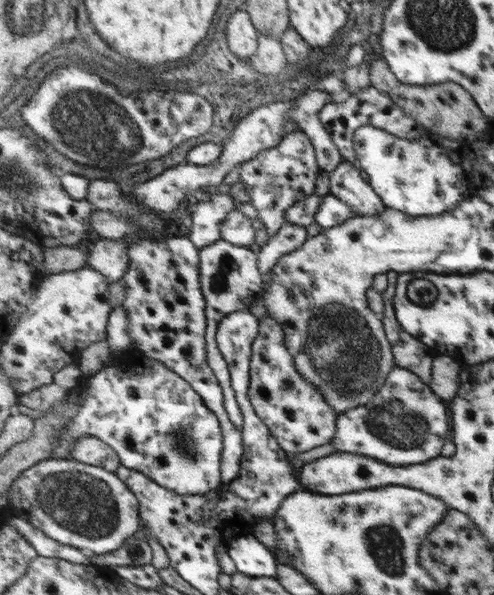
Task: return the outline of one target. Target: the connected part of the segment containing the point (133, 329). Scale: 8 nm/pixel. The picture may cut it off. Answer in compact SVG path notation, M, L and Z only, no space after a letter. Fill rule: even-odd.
M166 237L162 239L134 238L128 246L130 266L123 277L127 285L127 299L123 306L129 317L129 334L135 347L144 355L162 361L172 371L179 373L204 399L207 407L219 418L224 437L223 483L230 483L239 477L244 455L243 431L232 422L226 407L223 387L207 357L207 298L201 285L200 248L190 237Z

